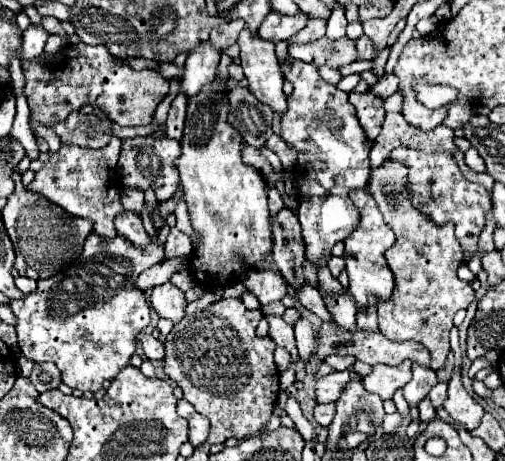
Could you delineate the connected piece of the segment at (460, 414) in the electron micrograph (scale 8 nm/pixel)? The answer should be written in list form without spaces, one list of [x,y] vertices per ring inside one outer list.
[[[461,368],[453,370],[453,376],[449,380],[449,398],[443,404],[443,408],[457,420],[461,422],[467,430],[473,430],[479,426],[481,416],[483,416],[483,408],[475,402],[473,396],[467,394],[467,390],[463,388],[461,382]]]

